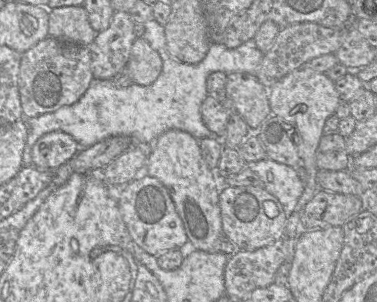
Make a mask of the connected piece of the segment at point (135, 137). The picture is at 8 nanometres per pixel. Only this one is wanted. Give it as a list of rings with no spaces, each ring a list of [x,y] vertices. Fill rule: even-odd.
[[[156,20],[146,21],[143,37],[162,58],[162,71],[158,78],[148,86],[132,84],[125,88],[116,88],[110,80],[93,79],[81,98],[70,106],[25,119],[28,138],[23,151],[23,166],[34,165],[32,147],[43,135],[61,131],[72,136],[80,146],[86,149],[113,136],[131,138],[133,146],[148,145],[169,131],[185,131],[196,139],[213,138],[219,135],[211,132],[204,124],[200,112],[201,105],[209,95],[206,79],[213,72],[231,74],[247,72],[253,74],[263,60],[264,53],[258,49],[254,39],[250,39],[235,49],[227,48],[223,43],[211,44],[205,58],[197,64],[186,64],[176,60],[167,51],[164,26]]]

